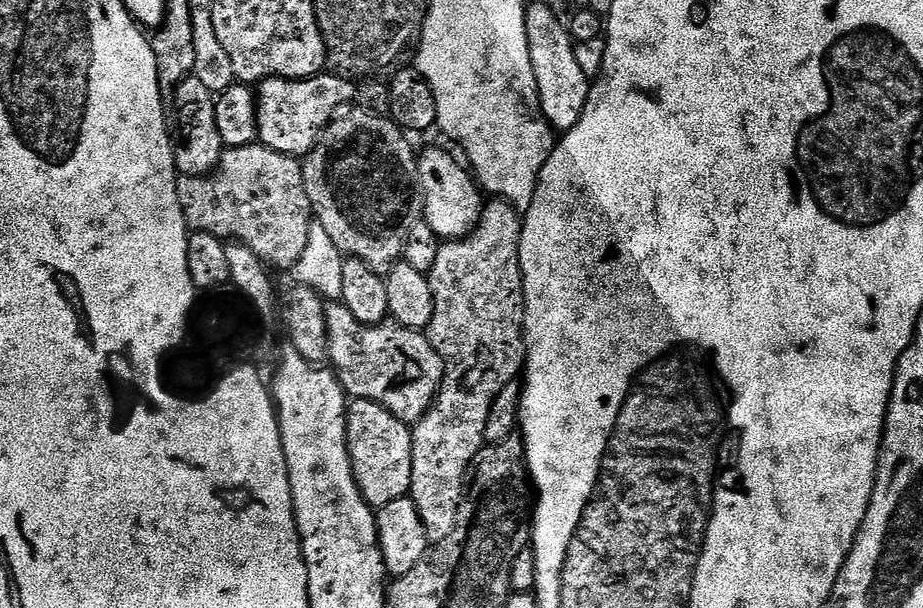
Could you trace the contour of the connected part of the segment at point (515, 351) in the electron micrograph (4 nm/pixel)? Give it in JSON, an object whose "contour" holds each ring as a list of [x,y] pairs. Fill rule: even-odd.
{"contour":[[[499,198],[489,199],[483,205],[476,229],[469,236],[463,236],[460,240],[449,240],[441,243],[438,250],[438,259],[435,260],[431,272],[427,273],[428,284],[432,288],[432,301],[436,309],[432,315],[432,321],[426,329],[426,335],[429,342],[434,346],[436,353],[445,363],[444,381],[440,384],[440,391],[436,393],[436,400],[432,403],[432,409],[412,428],[412,490],[410,495],[414,506],[418,506],[418,514],[422,518],[424,528],[428,531],[429,541],[432,542],[445,540],[449,536],[450,530],[454,530],[454,522],[458,518],[460,502],[466,491],[465,480],[469,475],[472,460],[480,453],[481,448],[486,443],[484,435],[488,432],[488,419],[492,416],[492,403],[503,394],[504,387],[515,376],[517,379],[521,375],[524,367],[526,359],[524,355],[524,279],[520,269],[520,235],[523,229],[521,213],[513,208],[508,201]]]}

